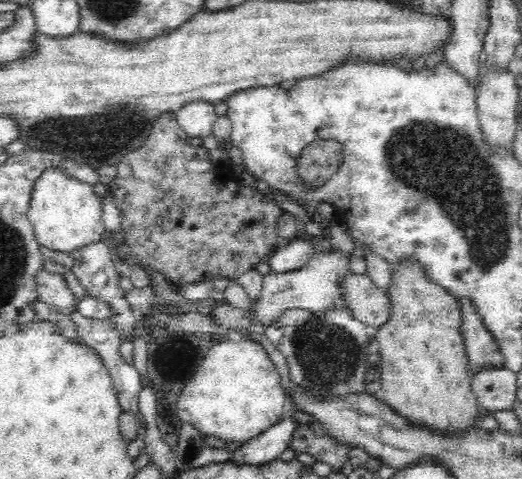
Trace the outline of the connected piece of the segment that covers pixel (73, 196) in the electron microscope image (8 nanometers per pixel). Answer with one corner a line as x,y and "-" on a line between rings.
46,172
46,175
42,175
37,186
34,187
27,211
39,246
48,249
48,251
72,256
80,250
101,243
107,229
102,220
100,199
94,193
93,186
70,181
55,172

